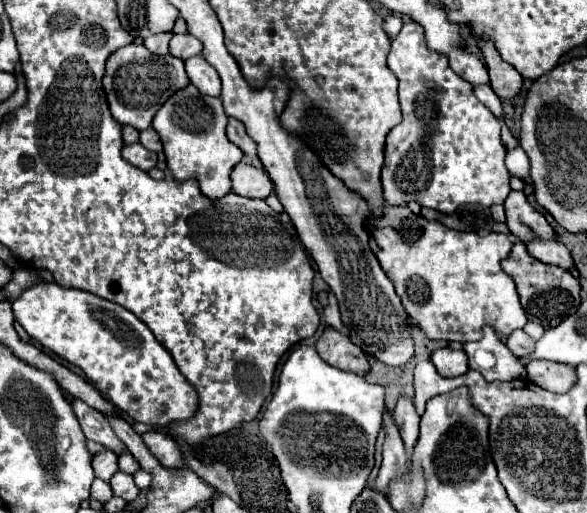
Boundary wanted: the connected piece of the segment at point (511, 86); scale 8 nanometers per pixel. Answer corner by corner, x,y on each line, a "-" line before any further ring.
475,36
475,38
477,38
477,44
483,52
485,66
489,70
489,78
491,78
491,88
495,90
495,94
501,98
517,96
517,92
523,84
523,76
511,64
503,62
503,58
499,56
499,52
491,40
479,38
479,36

